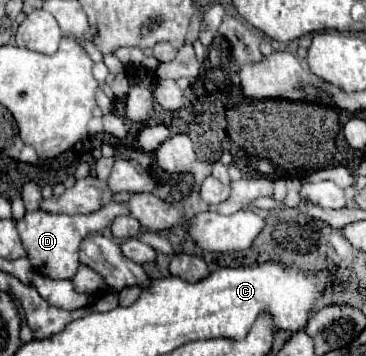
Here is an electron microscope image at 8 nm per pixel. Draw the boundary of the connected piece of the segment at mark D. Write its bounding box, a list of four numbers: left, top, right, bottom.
[18,202,128,280]

